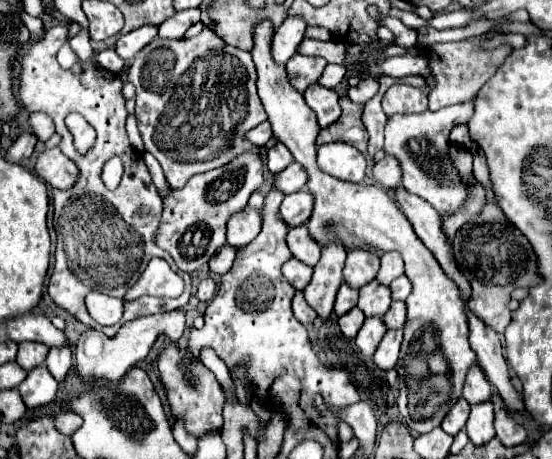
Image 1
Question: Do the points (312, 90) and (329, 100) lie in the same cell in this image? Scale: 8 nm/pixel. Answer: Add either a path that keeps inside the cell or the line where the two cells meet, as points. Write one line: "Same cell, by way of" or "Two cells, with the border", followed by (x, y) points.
Same cell, by way of (320, 98)

